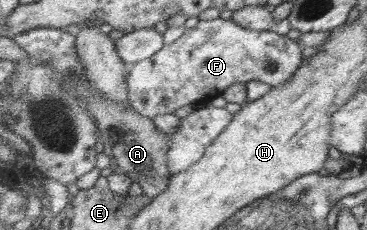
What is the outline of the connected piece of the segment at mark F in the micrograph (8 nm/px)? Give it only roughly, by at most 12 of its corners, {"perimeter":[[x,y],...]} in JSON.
{"perimeter":[[201,20],[131,65],[128,99],[155,120],[239,82],[287,84],[299,42]]}

